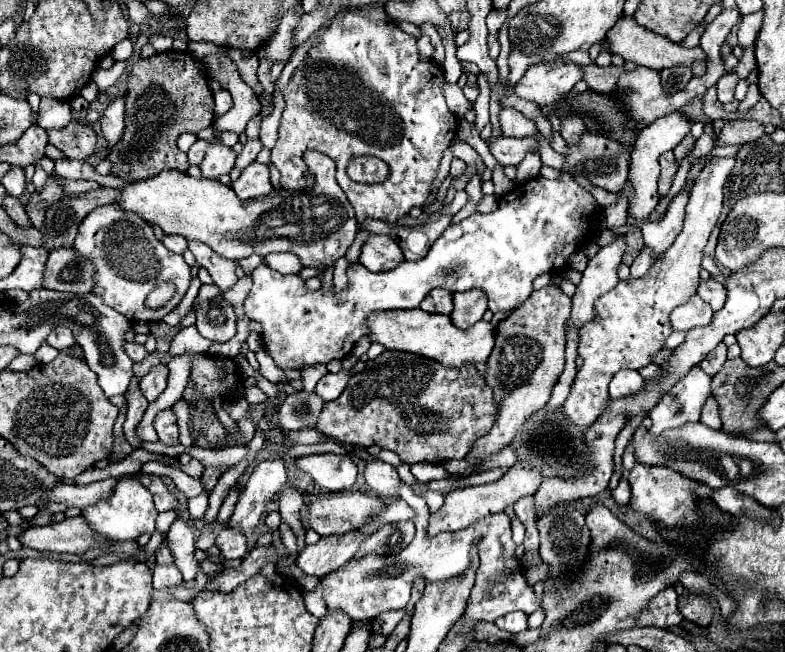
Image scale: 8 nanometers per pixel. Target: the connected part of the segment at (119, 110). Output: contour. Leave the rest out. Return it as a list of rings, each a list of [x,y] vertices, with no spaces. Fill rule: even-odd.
[[[124,97],[114,99],[106,107],[106,111],[100,119],[100,127],[102,127],[102,135],[108,141],[108,147],[112,147],[120,141],[120,137],[124,133]]]

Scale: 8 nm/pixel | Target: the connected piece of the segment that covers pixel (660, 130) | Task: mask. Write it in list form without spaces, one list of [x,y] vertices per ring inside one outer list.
[[[674,111],[672,115],[664,115],[664,117],[656,119],[654,123],[650,123],[648,127],[644,127],[638,133],[638,139],[636,139],[634,151],[632,151],[632,159],[630,159],[630,183],[632,183],[632,189],[634,189],[634,195],[632,195],[628,213],[630,213],[630,217],[634,217],[634,221],[648,219],[648,215],[658,205],[658,201],[660,201],[660,193],[658,193],[658,175],[660,175],[658,157],[666,151],[672,151],[690,133],[690,127],[692,127],[692,119],[682,111]]]

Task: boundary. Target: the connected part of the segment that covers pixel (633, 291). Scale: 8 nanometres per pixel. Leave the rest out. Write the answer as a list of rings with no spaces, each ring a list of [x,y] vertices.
[[[734,157],[712,159],[696,179],[686,205],[684,229],[660,259],[650,267],[644,277],[628,277],[618,283],[610,293],[596,301],[596,319],[580,329],[578,355],[584,359],[582,369],[576,373],[570,395],[564,403],[564,413],[580,427],[592,425],[610,401],[608,383],[620,369],[642,369],[652,363],[652,357],[664,347],[672,333],[670,313],[692,297],[700,283],[700,269],[704,247],[720,217],[724,183],[734,167]]]

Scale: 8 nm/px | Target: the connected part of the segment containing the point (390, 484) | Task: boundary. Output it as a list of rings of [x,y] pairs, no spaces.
[[[376,461],[376,463],[366,463],[364,469],[366,483],[368,487],[382,499],[396,499],[398,497],[398,487],[400,487],[400,477],[396,473],[396,467]]]

